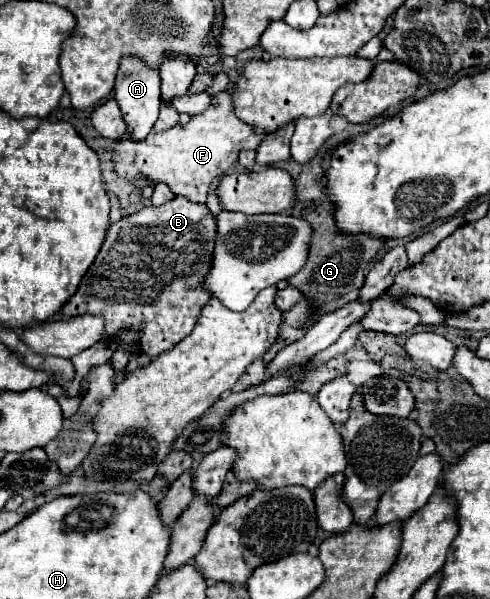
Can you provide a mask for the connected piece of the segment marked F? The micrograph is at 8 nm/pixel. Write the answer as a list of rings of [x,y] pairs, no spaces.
[[[218,92],[212,96],[210,106],[192,116],[186,124],[176,124],[170,130],[156,132],[152,130],[144,140],[134,142],[130,130],[126,130],[118,142],[110,146],[114,172],[126,180],[146,178],[152,184],[166,184],[174,194],[188,198],[190,202],[204,204],[208,198],[210,182],[226,174],[230,166],[236,164],[240,150],[256,150],[264,140],[264,134],[254,134],[252,126],[232,114],[230,92]]]

